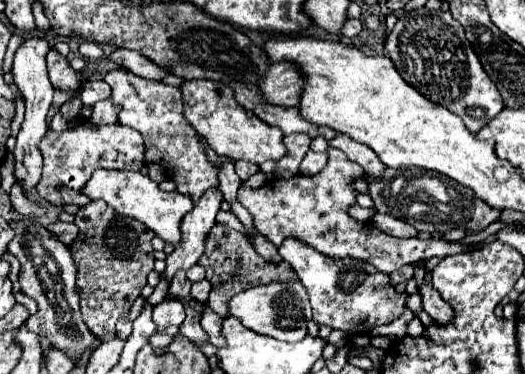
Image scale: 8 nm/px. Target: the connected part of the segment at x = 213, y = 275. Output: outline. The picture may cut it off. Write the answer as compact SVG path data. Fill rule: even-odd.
M214 225L208 239L206 239L206 251L198 261L206 269L206 279L212 283L210 299L230 299L236 293L244 291L246 287L258 284L268 284L272 281L282 281L282 279L296 279L294 271L290 271L290 265L280 261L280 263L270 263L262 259L254 247L248 243L248 239L224 225Z

